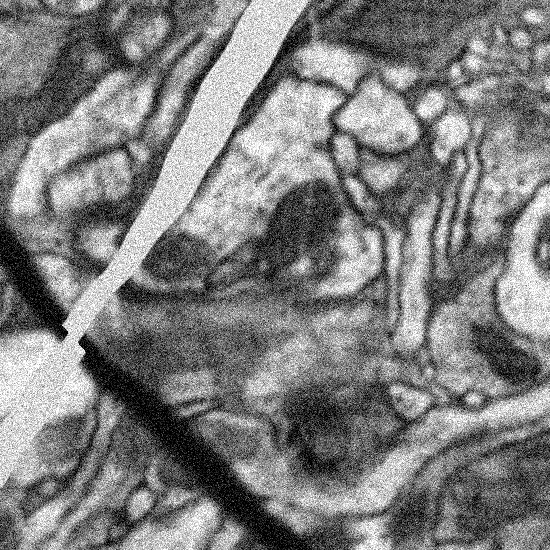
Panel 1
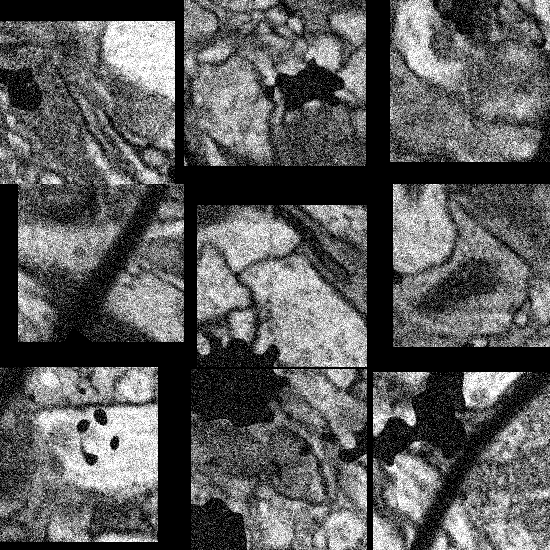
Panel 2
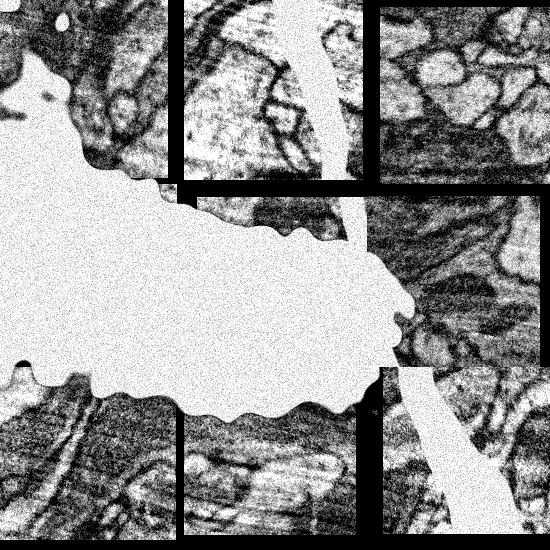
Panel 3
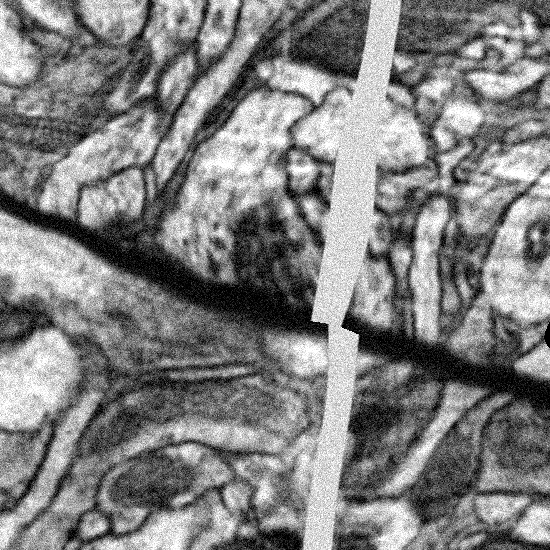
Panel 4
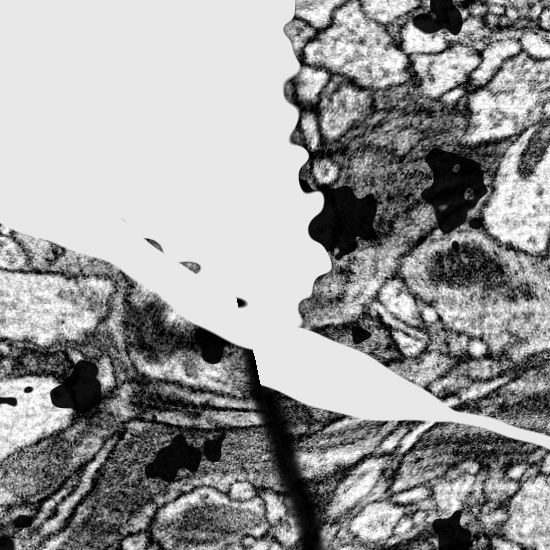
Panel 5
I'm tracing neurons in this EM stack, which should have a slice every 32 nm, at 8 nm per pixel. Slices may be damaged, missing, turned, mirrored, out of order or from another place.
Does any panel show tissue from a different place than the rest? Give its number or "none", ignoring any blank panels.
none

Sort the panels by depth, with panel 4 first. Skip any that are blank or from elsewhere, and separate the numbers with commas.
4, 1, 2, 5, 3

